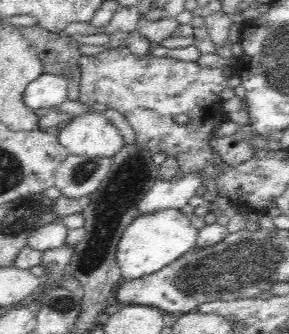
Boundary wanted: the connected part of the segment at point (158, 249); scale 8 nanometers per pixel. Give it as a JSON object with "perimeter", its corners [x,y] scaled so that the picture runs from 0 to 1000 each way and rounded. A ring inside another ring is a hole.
{"perimeter":[[[616,626],[471,644],[405,731],[401,772],[422,832],[446,841],[512,826],[626,775],[675,737],[682,701],[685,692],[657,668],[657,653]]]}

